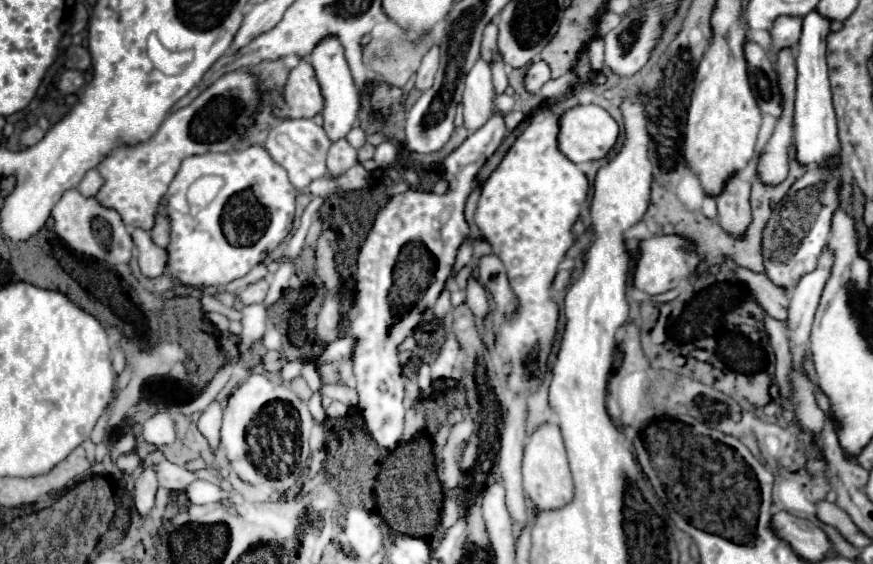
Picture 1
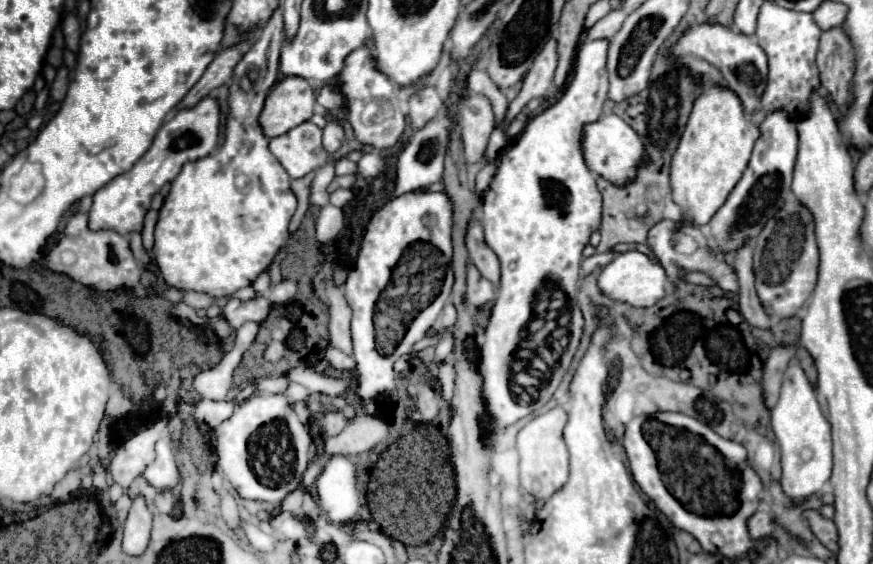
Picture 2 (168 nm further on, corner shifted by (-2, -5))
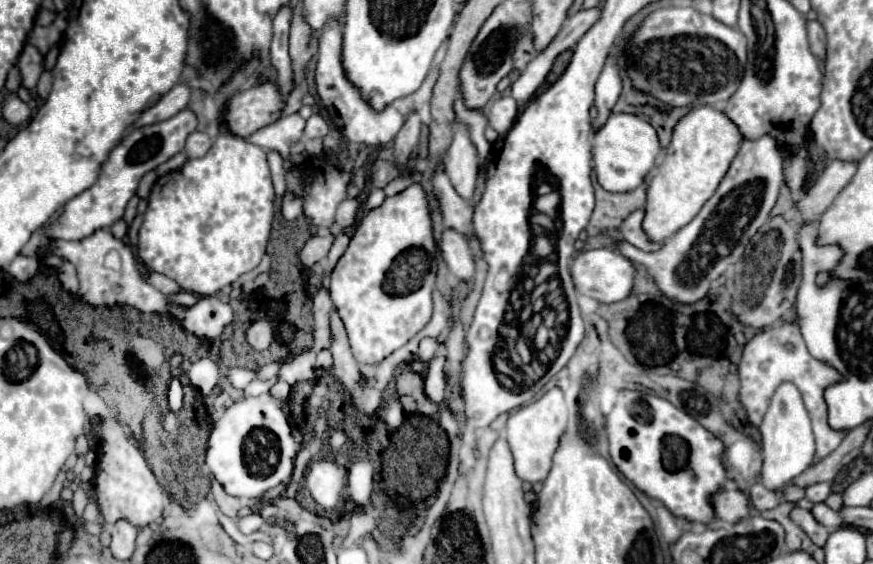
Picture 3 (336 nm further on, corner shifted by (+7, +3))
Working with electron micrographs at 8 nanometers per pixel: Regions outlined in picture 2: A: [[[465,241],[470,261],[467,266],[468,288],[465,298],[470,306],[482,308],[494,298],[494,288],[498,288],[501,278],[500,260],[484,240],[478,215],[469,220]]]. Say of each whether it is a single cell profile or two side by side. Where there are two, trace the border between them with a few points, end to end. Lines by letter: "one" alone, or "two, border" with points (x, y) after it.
A: two, border (470, 264), (482, 275), (494, 287)

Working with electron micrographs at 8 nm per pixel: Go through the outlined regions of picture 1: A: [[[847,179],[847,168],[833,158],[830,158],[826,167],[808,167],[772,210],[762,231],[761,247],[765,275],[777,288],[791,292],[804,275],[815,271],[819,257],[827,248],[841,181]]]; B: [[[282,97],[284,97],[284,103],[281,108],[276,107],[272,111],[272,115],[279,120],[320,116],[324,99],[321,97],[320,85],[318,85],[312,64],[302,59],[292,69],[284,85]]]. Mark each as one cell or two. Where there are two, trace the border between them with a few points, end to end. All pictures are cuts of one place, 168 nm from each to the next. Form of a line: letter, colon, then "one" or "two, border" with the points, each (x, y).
A: one
B: one

